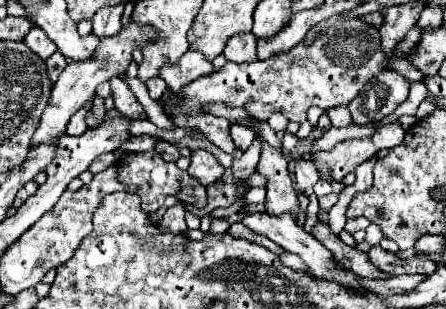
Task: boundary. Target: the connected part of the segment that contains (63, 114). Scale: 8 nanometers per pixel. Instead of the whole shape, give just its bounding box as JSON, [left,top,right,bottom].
[30,22,156,148]

